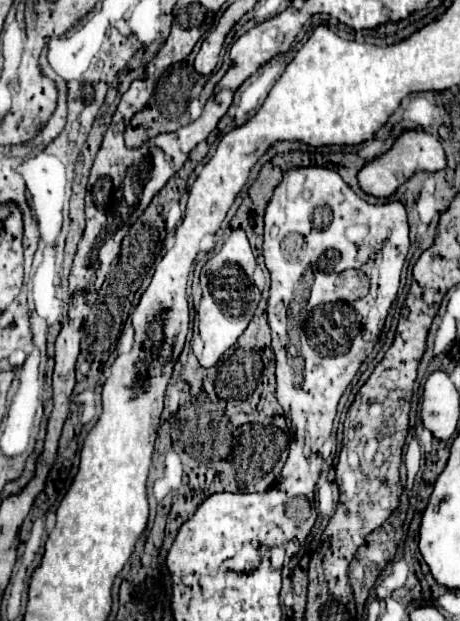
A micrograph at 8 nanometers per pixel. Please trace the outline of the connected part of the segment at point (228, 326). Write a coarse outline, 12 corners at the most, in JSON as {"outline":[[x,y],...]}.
{"outline":[[233,230],[201,270],[201,366],[237,342],[261,300]]}

